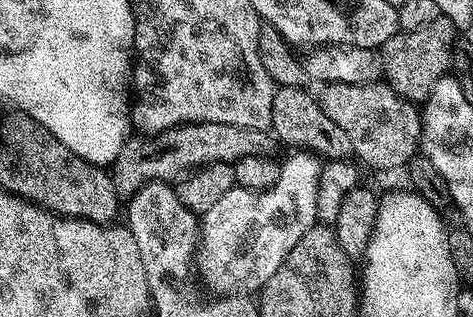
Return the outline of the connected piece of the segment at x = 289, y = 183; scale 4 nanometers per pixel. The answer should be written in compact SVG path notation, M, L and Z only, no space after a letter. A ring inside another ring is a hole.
M291 153L287 160L279 163L277 181L267 191L250 191L236 185L229 189L229 193L225 193L225 197L221 197L221 201L217 201L217 205L202 212L197 238L197 265L199 261L199 275L215 293L258 292L264 285L270 284L273 273L277 273L285 257L291 255L293 245L301 241L301 237L310 227L316 226L320 166L320 160L314 154Z

